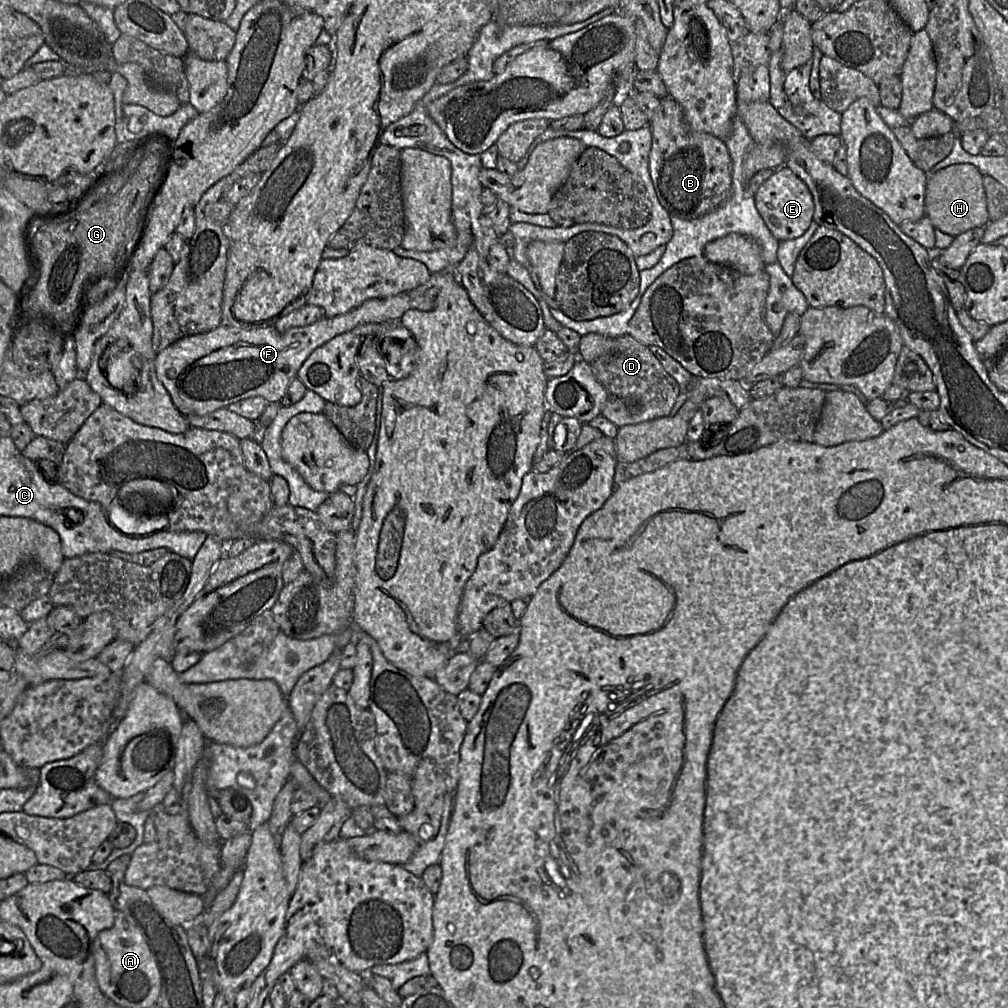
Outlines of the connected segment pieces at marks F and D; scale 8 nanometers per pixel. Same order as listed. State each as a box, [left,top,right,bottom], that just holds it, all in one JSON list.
[[155,292,434,417],[591,334,681,428]]

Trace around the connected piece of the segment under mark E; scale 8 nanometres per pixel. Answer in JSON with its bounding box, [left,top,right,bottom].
[754,167,814,240]

